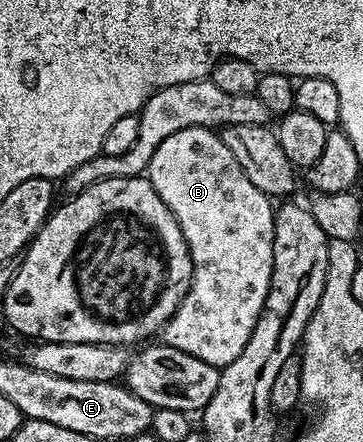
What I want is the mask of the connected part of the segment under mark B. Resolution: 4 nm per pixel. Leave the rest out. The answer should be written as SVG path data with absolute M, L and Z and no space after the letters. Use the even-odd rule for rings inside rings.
M188 127L168 136L152 153L148 177L160 200L164 200L172 216L176 216L176 224L180 224L180 232L184 232L194 261L194 279L178 311L161 331L161 341L219 368L232 364L232 360L244 352L244 344L248 344L248 336L252 336L252 328L256 328L256 320L268 296L275 207L267 194L244 176L244 168L236 164L236 156L228 152L224 140L213 129Z

